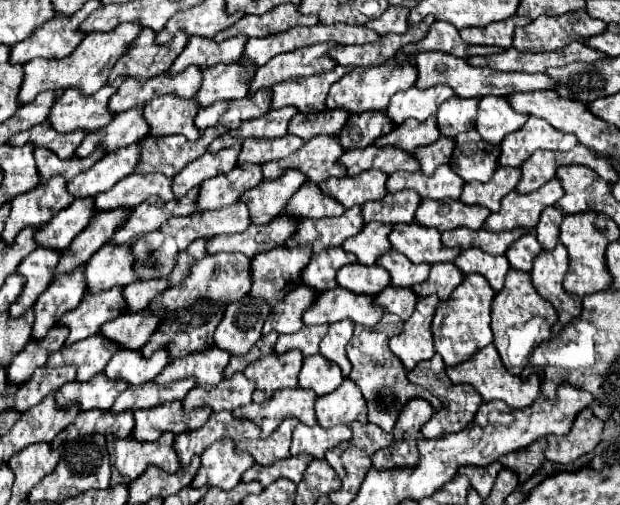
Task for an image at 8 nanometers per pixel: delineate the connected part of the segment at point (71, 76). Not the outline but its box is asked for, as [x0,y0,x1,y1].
[19,23,143,103]

